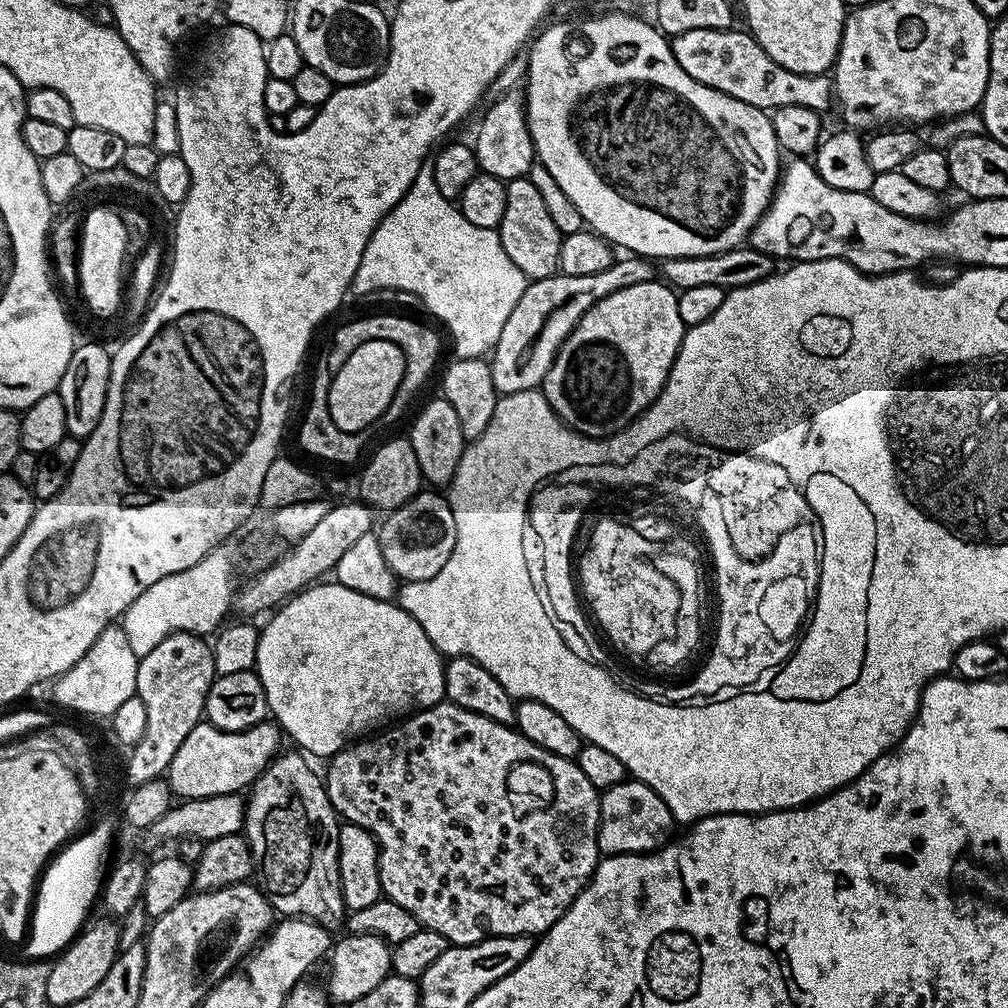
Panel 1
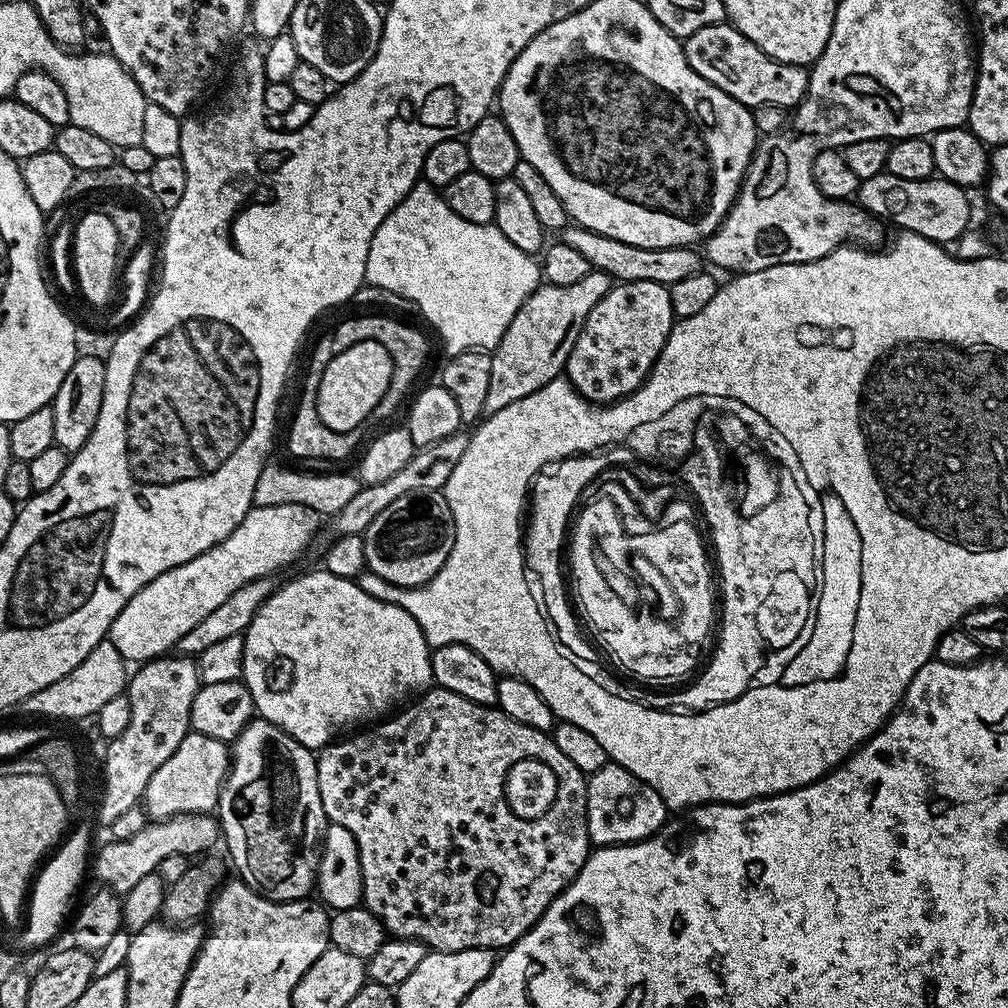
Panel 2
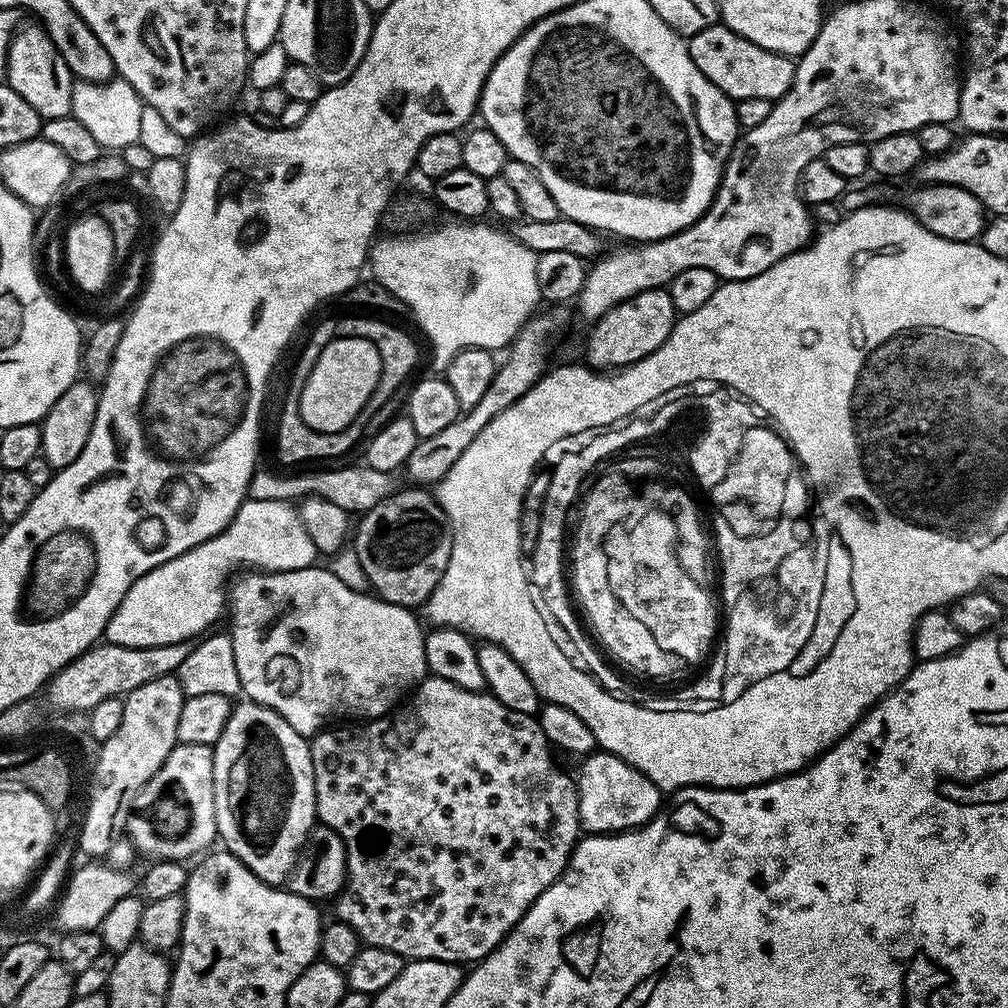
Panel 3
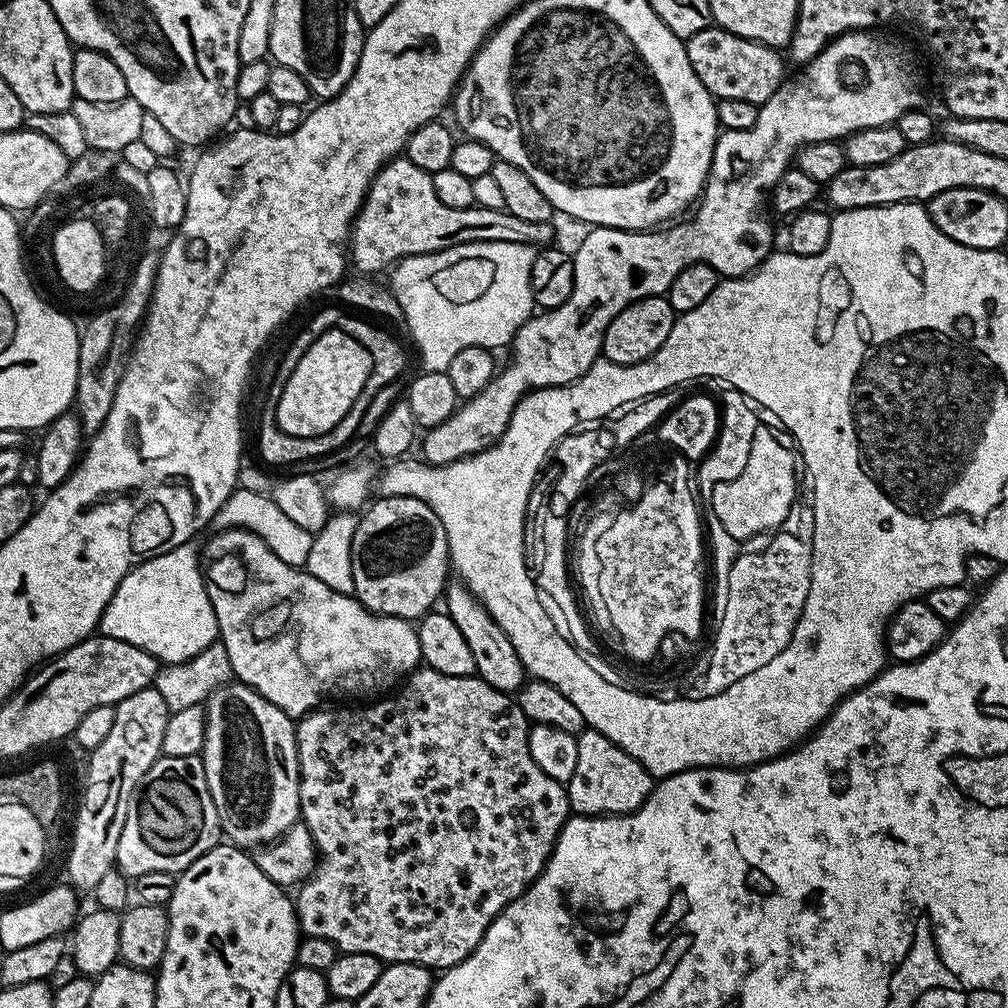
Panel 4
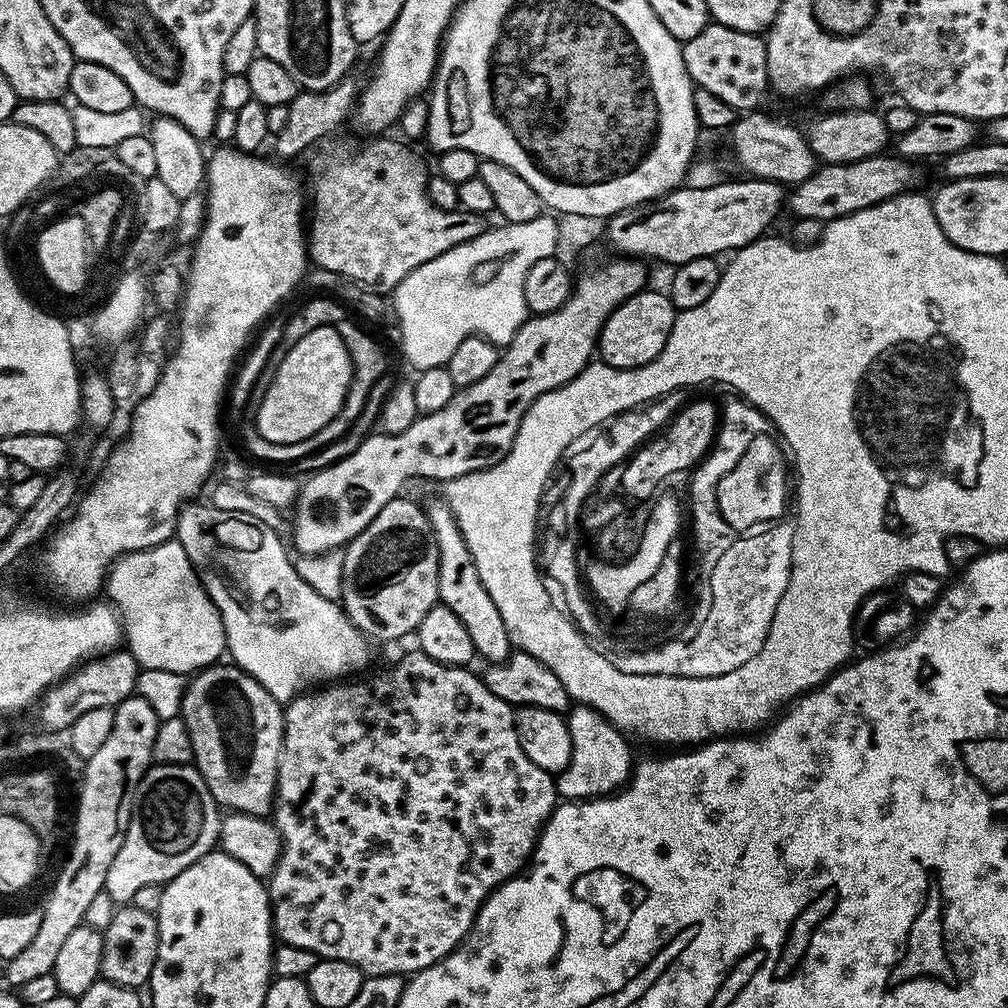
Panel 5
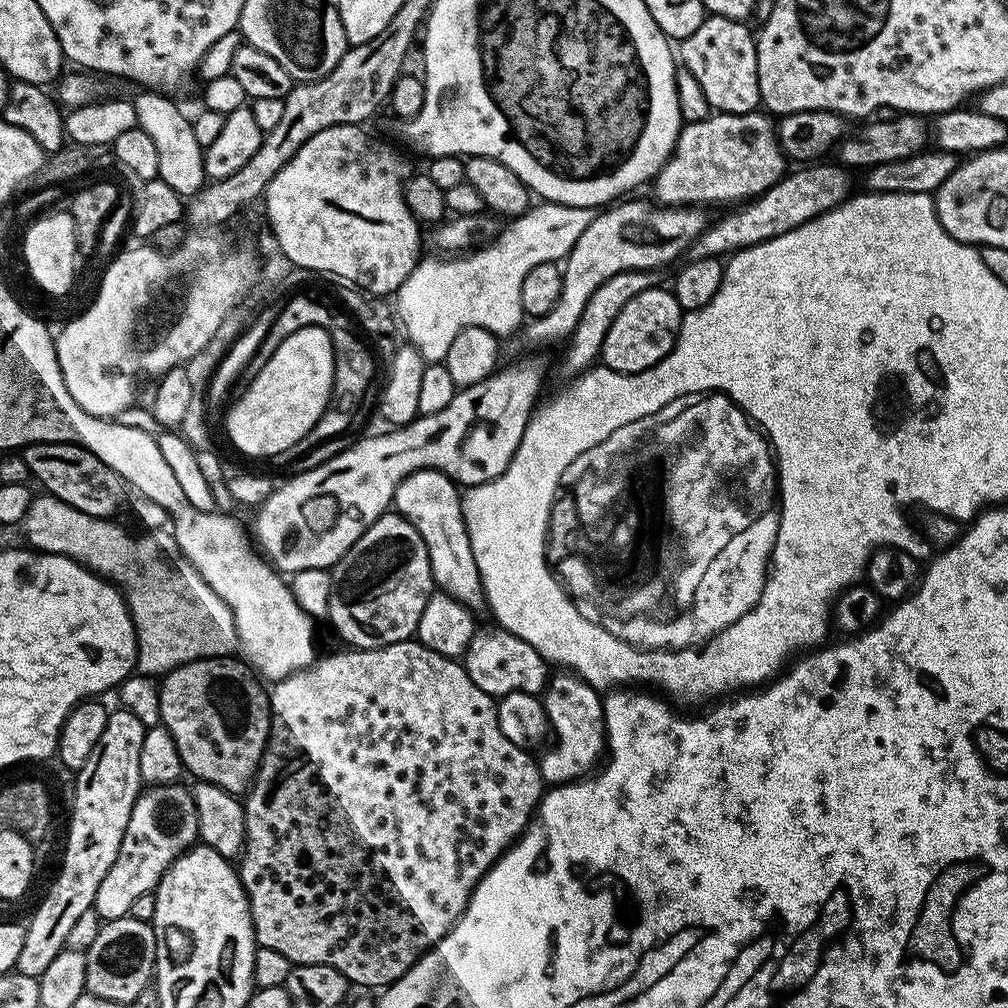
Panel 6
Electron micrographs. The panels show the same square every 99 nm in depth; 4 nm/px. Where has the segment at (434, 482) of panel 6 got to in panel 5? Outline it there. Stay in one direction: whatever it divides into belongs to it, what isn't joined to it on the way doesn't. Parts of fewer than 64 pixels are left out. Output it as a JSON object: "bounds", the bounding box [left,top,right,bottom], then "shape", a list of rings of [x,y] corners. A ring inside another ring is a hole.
{"bounds":[426,498,514,664],"shape":[[[436,498],[432,505],[427,505],[426,511],[438,546],[439,603],[458,614],[479,659],[488,664],[501,664],[514,651],[512,639],[508,636],[506,622],[502,622],[502,614],[498,614],[498,606],[494,606],[494,598],[490,598],[486,586],[482,586],[482,578],[478,578],[478,566],[474,566],[466,538],[462,538],[462,530],[458,530],[458,522],[443,499]]]}

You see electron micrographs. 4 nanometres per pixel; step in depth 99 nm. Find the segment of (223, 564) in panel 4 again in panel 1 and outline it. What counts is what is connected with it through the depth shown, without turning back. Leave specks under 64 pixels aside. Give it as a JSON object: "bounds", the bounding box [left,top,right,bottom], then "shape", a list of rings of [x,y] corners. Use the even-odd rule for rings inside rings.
{"bounds":[254,582,446,758],"shape":[[[317,582],[302,589],[301,592],[297,592],[296,595],[284,601],[267,617],[267,620],[269,619],[268,625],[263,625],[259,629],[260,637],[258,638],[254,671],[258,674],[258,678],[266,690],[268,711],[274,717],[275,723],[282,729],[283,735],[287,739],[289,736],[297,744],[293,745],[297,749],[303,750],[309,757],[324,756],[323,758],[331,758],[337,752],[348,747],[353,738],[375,733],[377,730],[383,729],[389,722],[395,721],[405,714],[419,712],[421,708],[429,708],[441,703],[445,699],[444,665],[446,660],[430,642],[426,630],[422,630],[422,626],[418,626],[418,622],[414,622],[414,618],[410,618],[410,614],[406,614],[406,610],[402,610],[399,603],[375,600],[366,594],[358,594],[358,590],[350,590],[335,582],[324,583],[328,582]]]}

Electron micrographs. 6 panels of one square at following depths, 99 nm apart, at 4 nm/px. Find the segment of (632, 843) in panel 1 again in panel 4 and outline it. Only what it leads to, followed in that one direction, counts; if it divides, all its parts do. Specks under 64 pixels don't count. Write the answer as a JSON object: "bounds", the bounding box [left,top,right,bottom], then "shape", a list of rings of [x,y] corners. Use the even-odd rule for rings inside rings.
{"bounds":[567,727,654,816],"shape":[[[590,727],[576,737],[578,762],[573,777],[567,782],[568,807],[577,816],[624,816],[636,812],[652,792],[654,778],[626,750],[622,750],[606,734]]]}

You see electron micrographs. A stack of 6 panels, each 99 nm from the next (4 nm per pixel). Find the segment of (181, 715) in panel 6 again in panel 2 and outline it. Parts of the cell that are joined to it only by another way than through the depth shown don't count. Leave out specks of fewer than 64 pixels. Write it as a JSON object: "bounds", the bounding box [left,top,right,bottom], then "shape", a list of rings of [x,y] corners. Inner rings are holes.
{"bounds":[218,718,329,904],"shape":[[[253,718],[230,748],[231,764],[228,777],[220,790],[218,823],[223,843],[228,843],[227,859],[236,867],[235,875],[262,893],[266,900],[285,904],[313,895],[316,871],[320,865],[320,850],[324,830],[329,823],[322,810],[322,794],[318,794],[318,770],[313,749],[302,746],[286,730],[268,720]]]}

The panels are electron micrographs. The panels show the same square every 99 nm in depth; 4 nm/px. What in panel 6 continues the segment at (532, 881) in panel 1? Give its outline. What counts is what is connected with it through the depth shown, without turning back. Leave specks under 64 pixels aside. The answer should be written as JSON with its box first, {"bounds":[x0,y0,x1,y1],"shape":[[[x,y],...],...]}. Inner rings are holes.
{"bounds":[238,638,546,990],"shape":[[[415,638],[394,642],[385,648],[357,648],[344,651],[348,652],[332,652],[329,656],[321,655],[309,668],[291,672],[286,678],[277,680],[271,685],[268,709],[272,715],[272,729],[268,735],[268,747],[264,749],[264,757],[260,759],[260,767],[256,769],[256,775],[242,800],[244,805],[244,851],[238,857],[238,871],[244,893],[248,895],[248,909],[252,915],[252,925],[259,947],[266,950],[278,950],[278,954],[285,955],[293,966],[297,964],[334,966],[334,970],[342,970],[349,985],[361,984],[364,990],[370,990],[366,988],[383,990],[398,978],[402,978],[402,974],[406,974],[406,970],[410,970],[410,966],[417,964],[421,956],[429,952],[452,929],[454,922],[458,922],[458,918],[466,910],[472,892],[478,886],[480,879],[494,867],[500,855],[524,835],[525,828],[528,827],[534,813],[540,807],[540,798],[546,791],[546,785],[540,773],[539,763],[535,759],[531,760],[528,757],[531,755],[523,747],[510,742],[505,734],[502,734],[496,713],[497,701],[482,690],[478,690],[478,686],[474,686],[470,674],[466,674],[463,663],[459,659],[438,654]]]}

